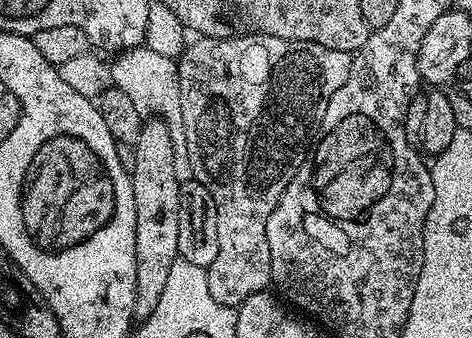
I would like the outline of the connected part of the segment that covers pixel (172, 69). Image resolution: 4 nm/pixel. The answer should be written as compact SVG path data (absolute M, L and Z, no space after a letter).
M145 45L136 46L118 53L110 63L110 83L126 93L133 101L142 117L157 117L165 122L172 136L173 156L175 158L175 176L180 182L194 179L190 158L185 152L186 142L182 130L182 105L179 104L179 82L176 59L162 56L159 52L147 49Z

